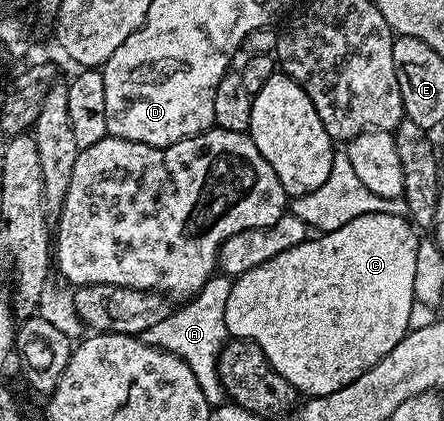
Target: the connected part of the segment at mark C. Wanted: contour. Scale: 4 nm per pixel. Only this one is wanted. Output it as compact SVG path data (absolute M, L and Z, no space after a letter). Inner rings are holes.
M401 212L373 213L372 215L360 215L360 219L352 219L352 223L344 223L331 233L311 236L304 243L291 247L289 251L283 251L276 255L276 259L268 259L268 263L260 263L260 267L252 267L252 271L240 274L234 281L232 295L228 295L228 307L226 308L226 332L231 338L245 339L254 342L261 347L264 355L270 361L271 367L280 374L299 394L306 397L319 397L320 395L332 395L332 391L340 391L348 383L360 379L364 371L376 367L400 339L410 332L412 322L410 316L416 310L414 299L414 284L416 283L416 251L420 237L413 224Z

